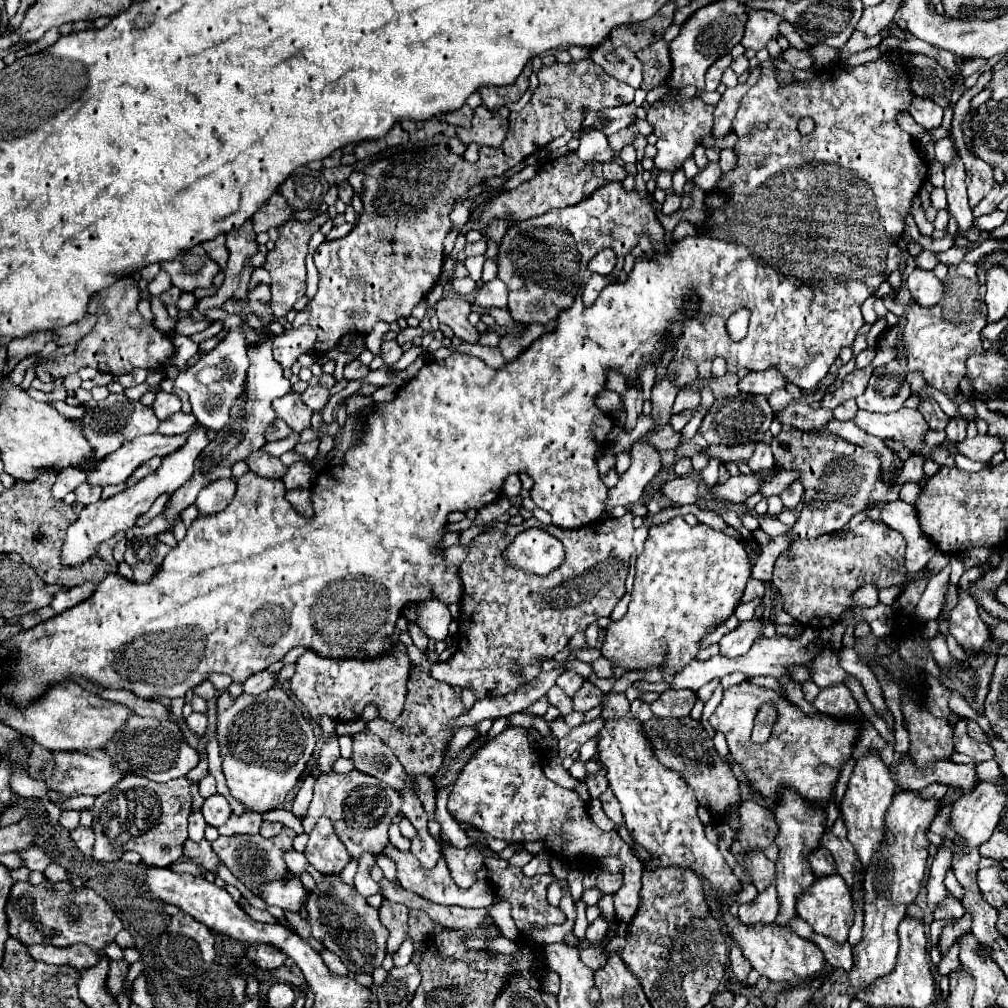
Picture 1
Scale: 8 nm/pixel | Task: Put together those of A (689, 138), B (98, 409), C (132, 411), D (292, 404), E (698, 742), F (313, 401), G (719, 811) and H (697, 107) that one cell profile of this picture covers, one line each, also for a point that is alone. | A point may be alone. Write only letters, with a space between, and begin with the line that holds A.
A H
B C
D
E G
F

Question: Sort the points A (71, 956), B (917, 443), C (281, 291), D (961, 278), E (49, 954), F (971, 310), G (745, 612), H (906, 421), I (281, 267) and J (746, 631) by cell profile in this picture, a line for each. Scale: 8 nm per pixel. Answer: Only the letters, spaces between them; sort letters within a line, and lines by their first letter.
A E
B H
C I
D F
G
J

